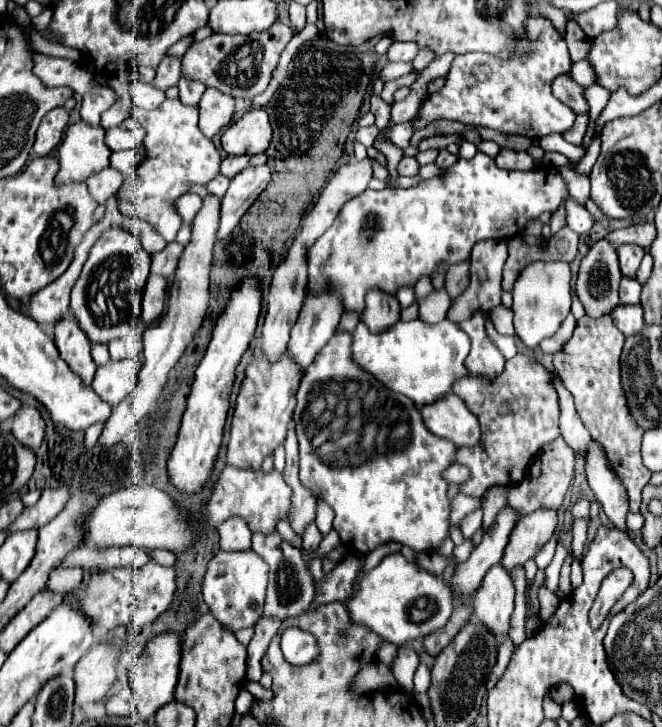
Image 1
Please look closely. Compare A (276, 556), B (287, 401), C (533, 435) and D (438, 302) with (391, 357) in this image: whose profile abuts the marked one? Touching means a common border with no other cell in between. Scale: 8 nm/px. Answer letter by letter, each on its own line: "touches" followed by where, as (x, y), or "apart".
A: apart
B: apart
C: touches (455, 381)
D: touches (429, 321)

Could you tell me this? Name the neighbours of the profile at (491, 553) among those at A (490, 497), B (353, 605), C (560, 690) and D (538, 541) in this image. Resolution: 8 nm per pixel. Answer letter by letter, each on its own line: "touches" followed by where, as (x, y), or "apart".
A: touches (495, 517)
B: touches (452, 593)
C: apart
D: touches (509, 538)

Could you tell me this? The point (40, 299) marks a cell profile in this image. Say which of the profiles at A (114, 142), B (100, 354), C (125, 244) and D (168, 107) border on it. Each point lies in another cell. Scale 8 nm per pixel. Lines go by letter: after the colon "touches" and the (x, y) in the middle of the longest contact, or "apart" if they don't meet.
A: apart
B: apart
C: touches (84, 264)
D: touches (117, 207)

